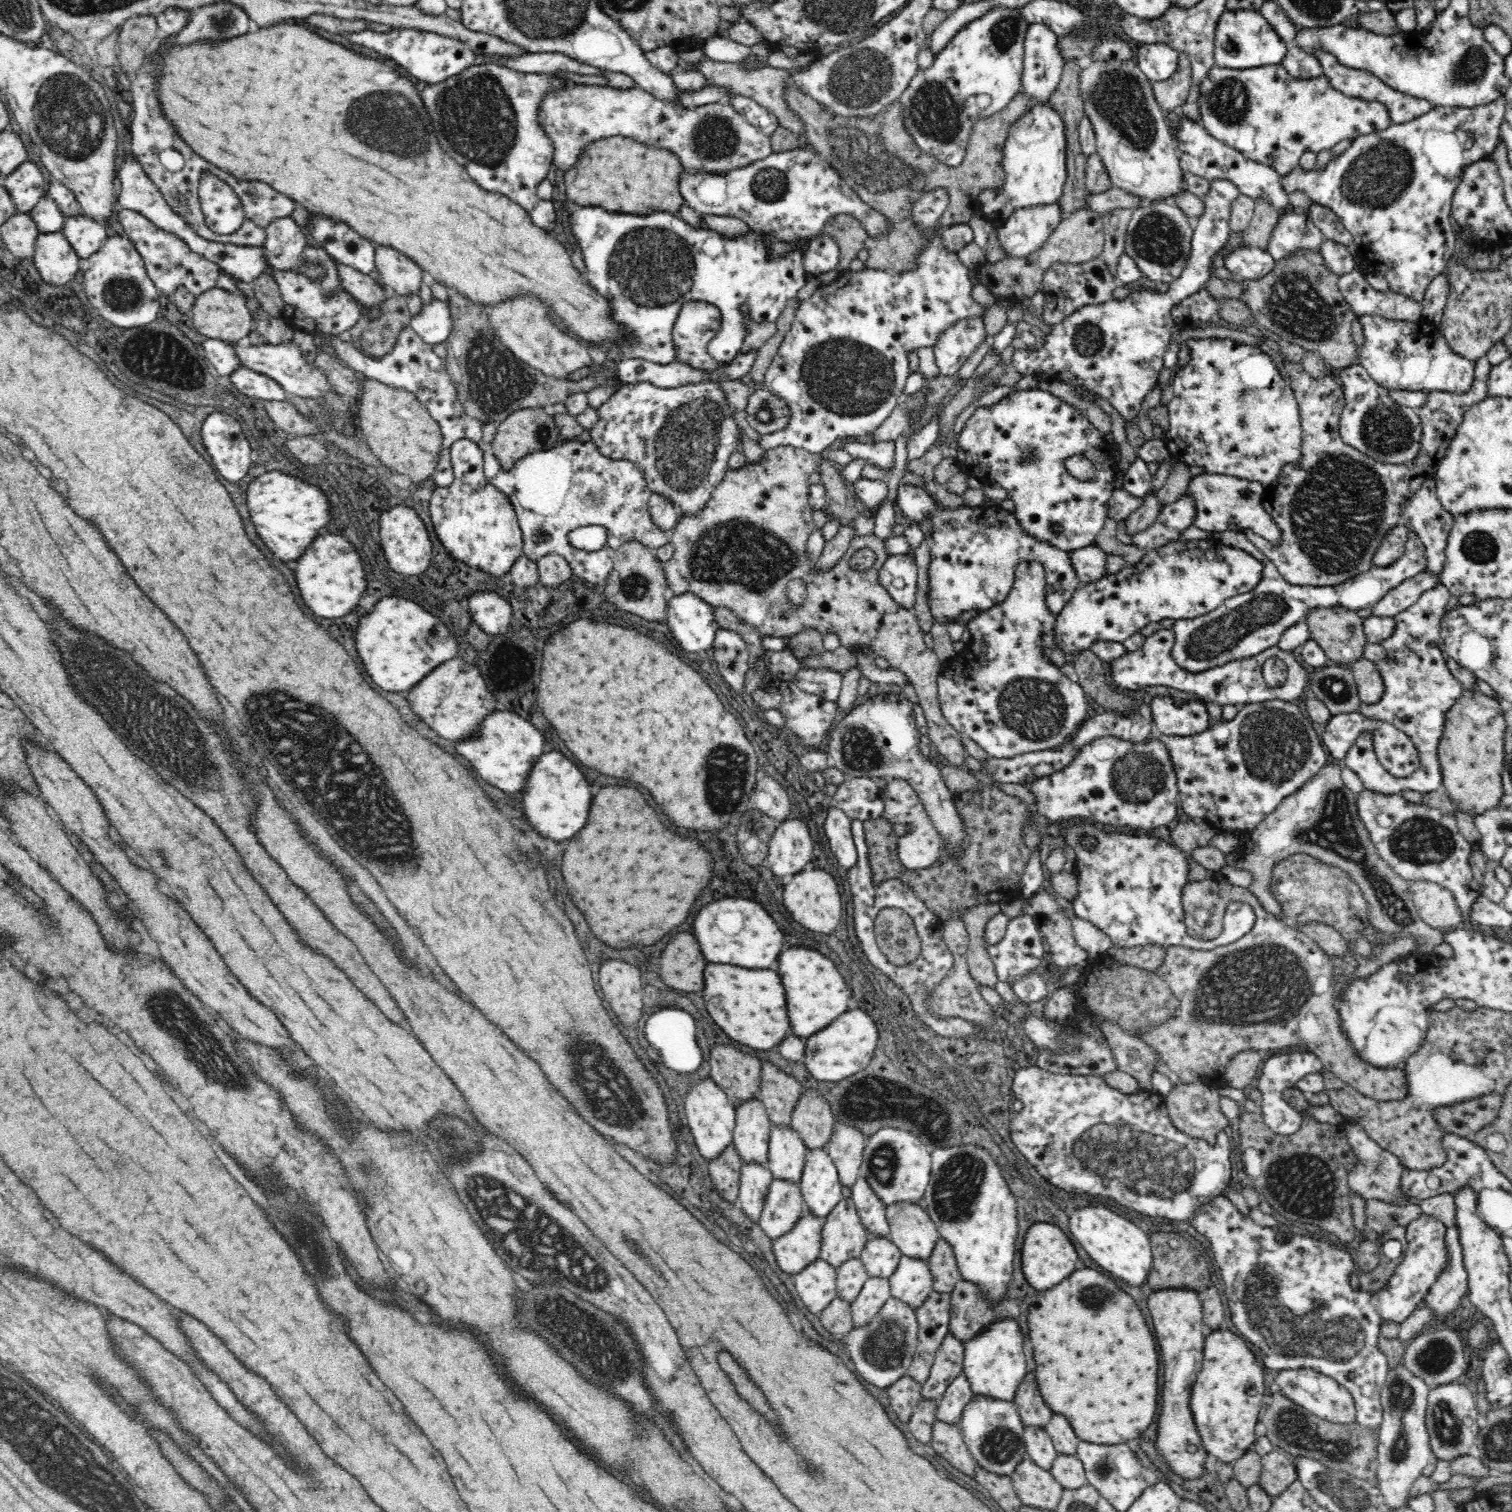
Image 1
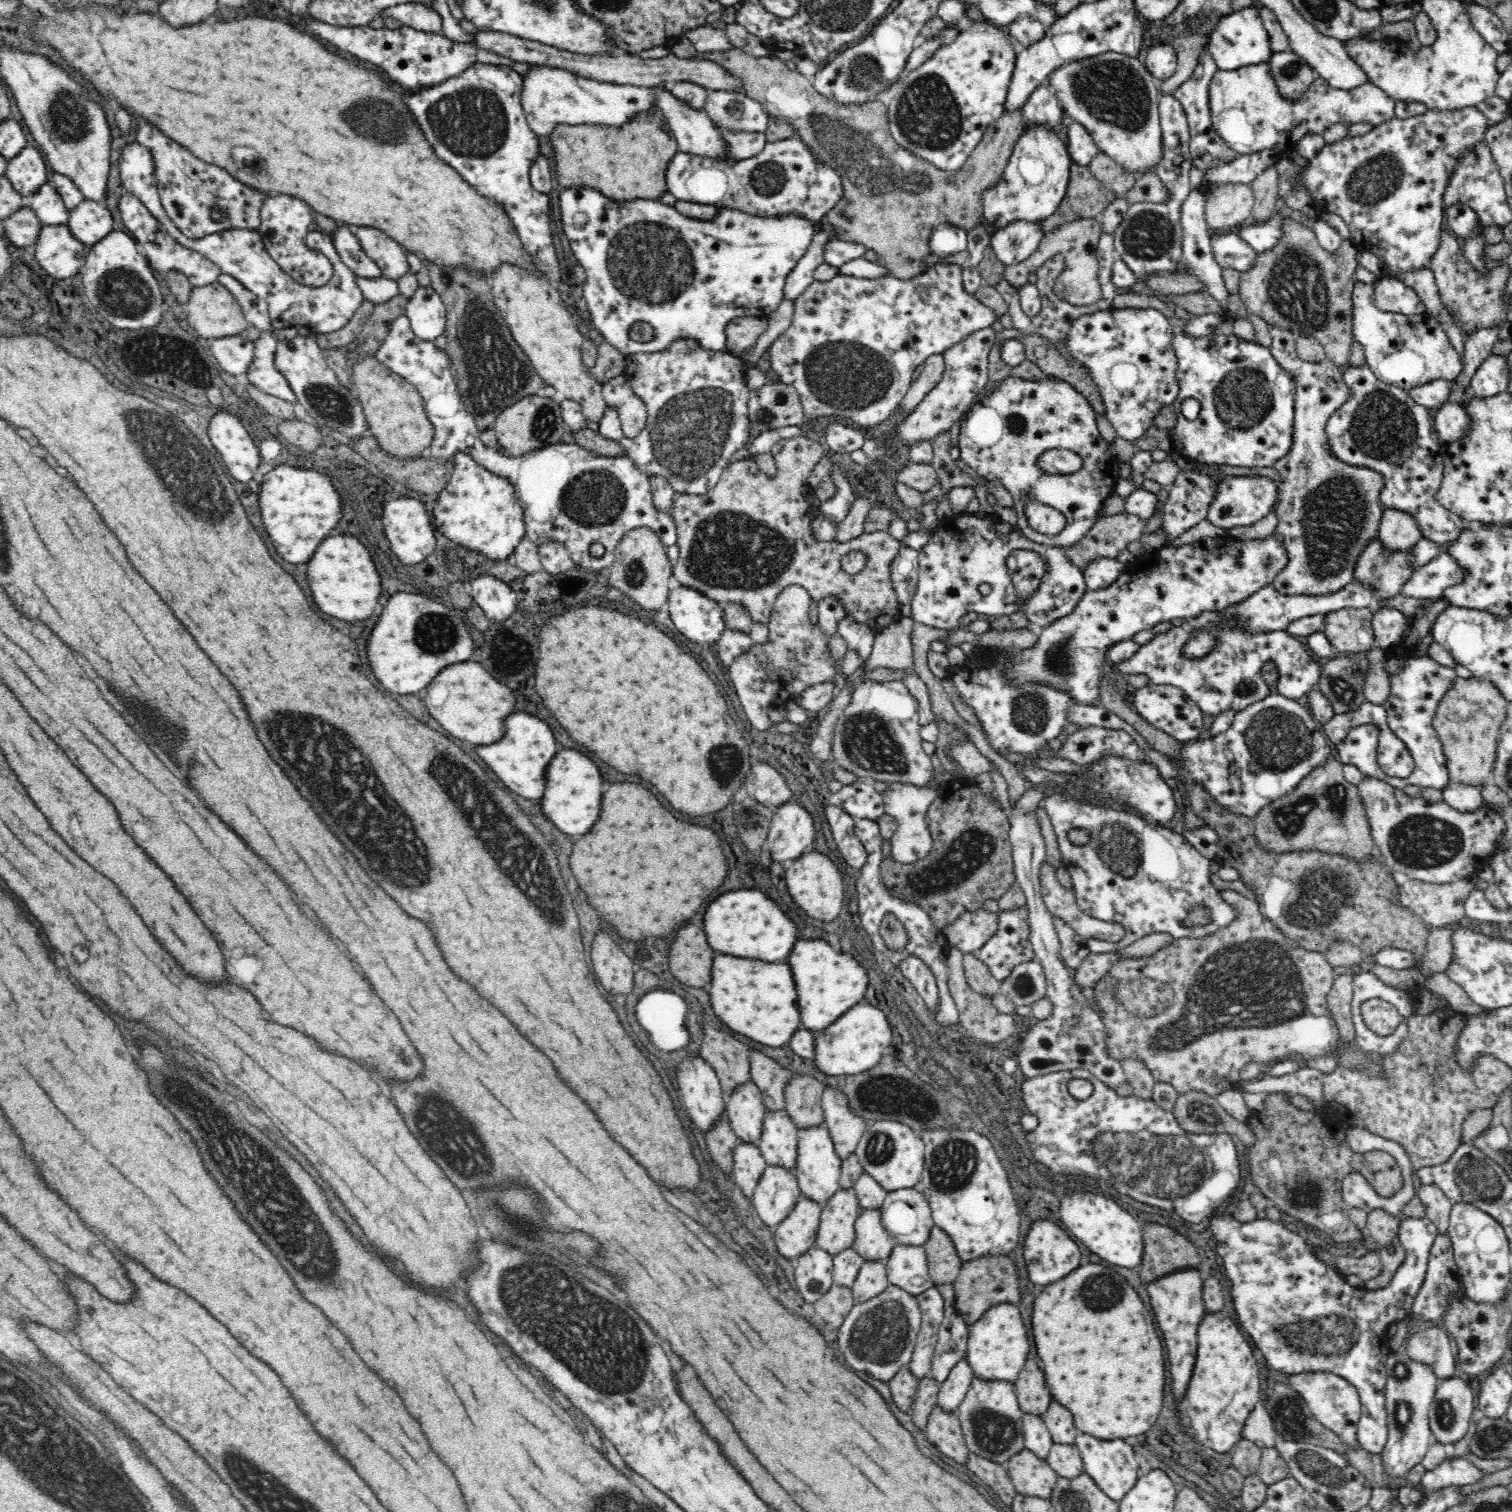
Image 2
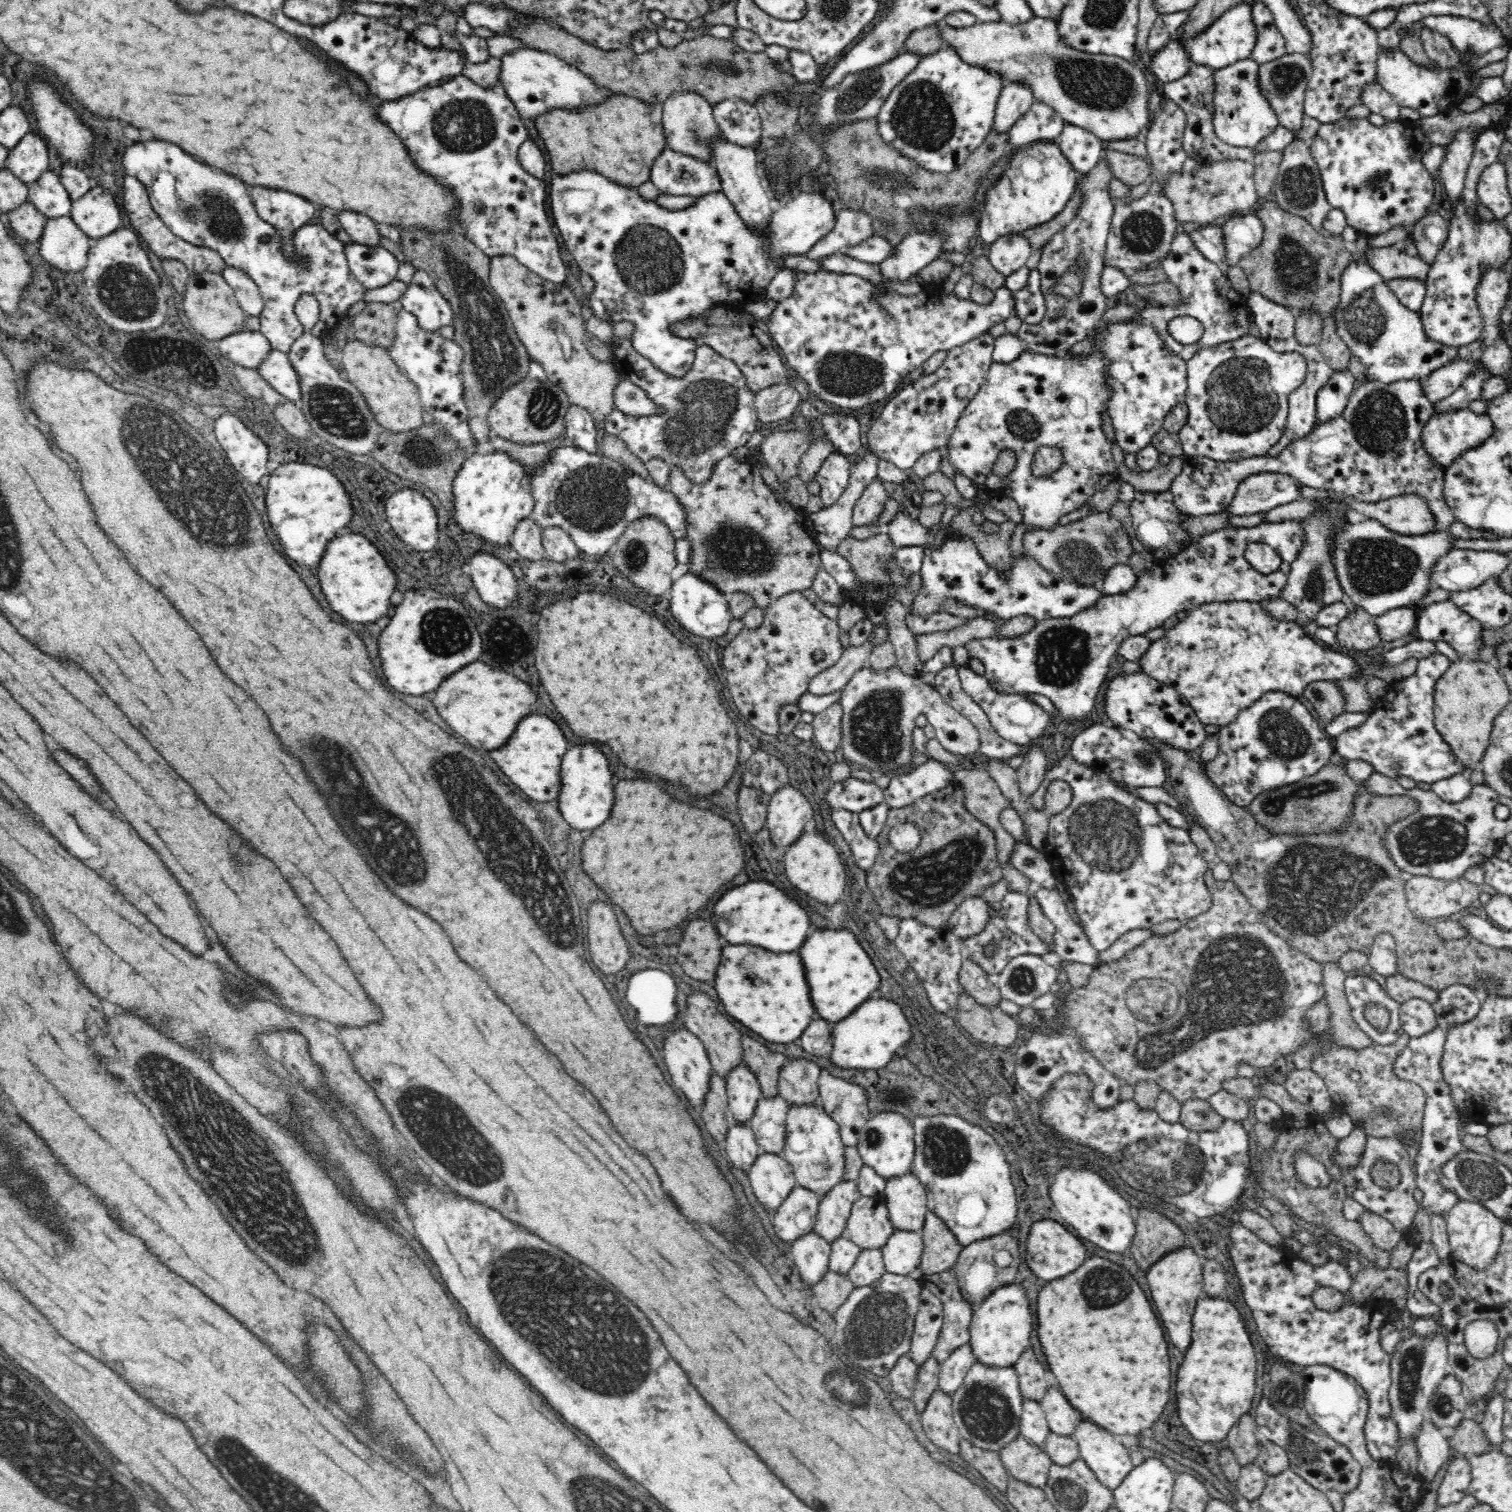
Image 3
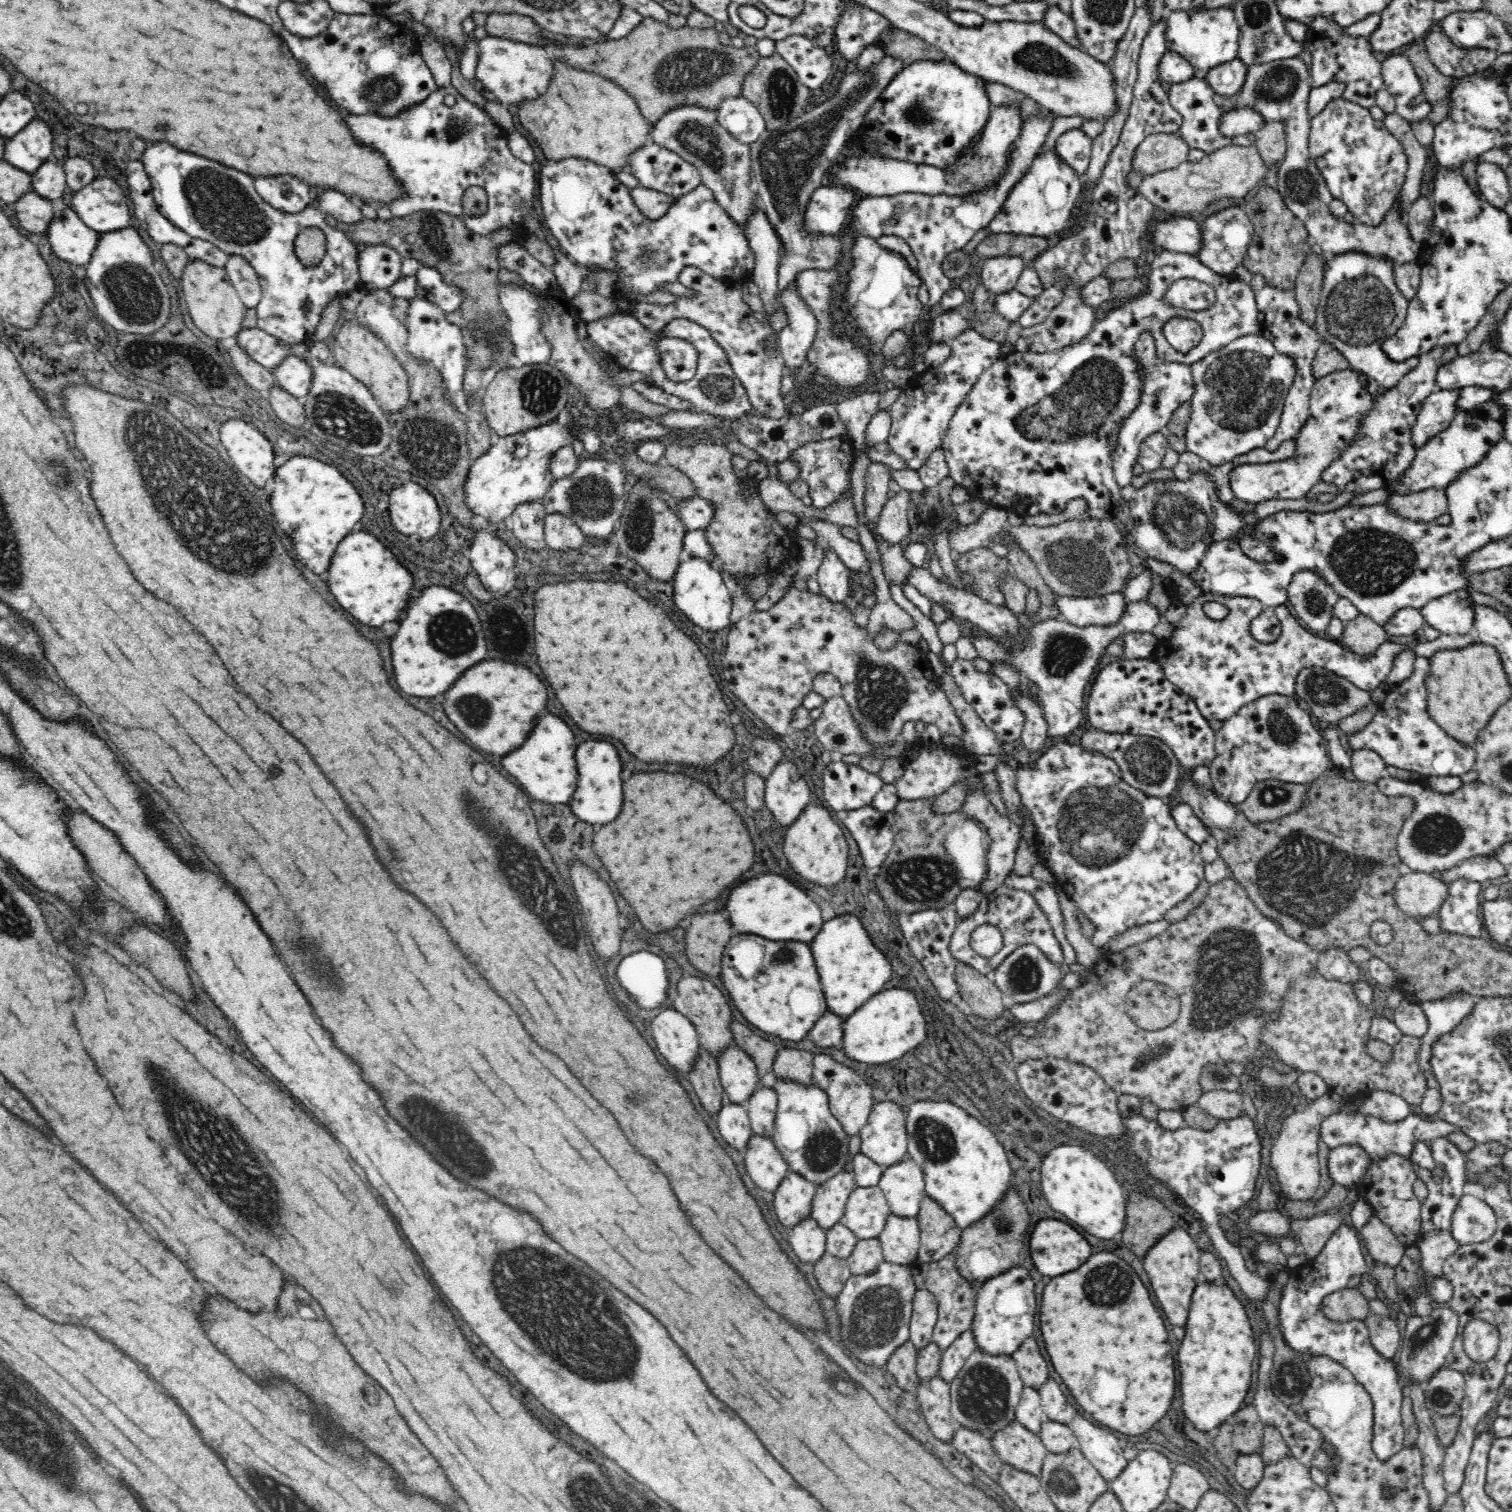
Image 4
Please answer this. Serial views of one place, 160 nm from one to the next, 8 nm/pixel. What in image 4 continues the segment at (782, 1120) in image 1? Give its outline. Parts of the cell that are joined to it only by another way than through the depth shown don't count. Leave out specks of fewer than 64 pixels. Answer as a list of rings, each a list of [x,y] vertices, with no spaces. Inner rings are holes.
[[[736,1019],[732,1020],[730,1028],[734,1044],[752,1057],[761,1086],[774,1089],[778,1084],[778,1078],[773,1071],[774,1059],[779,1051],[776,1045],[754,1034],[748,1026]]]

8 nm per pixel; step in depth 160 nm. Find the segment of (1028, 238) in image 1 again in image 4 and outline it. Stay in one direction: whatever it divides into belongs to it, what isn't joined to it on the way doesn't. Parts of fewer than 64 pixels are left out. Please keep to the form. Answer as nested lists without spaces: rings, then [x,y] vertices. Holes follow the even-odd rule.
[[[998,256],[981,263],[981,282],[997,295],[1014,289],[1020,273],[1026,268],[1021,256]]]

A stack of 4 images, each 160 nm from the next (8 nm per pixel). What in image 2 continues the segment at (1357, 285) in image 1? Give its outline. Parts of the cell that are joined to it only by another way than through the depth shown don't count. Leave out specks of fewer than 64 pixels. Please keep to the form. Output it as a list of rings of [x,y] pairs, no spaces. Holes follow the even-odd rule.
[[[1382,276],[1372,290],[1372,301],[1381,312],[1392,312],[1403,316],[1421,316],[1425,307],[1416,291],[1404,282]]]

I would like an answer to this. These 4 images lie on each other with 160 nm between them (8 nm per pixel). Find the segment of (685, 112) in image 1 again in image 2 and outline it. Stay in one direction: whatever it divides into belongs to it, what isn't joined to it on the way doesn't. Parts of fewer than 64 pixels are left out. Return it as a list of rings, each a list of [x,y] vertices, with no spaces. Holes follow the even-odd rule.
[[[532,65],[523,81],[522,107],[529,127],[538,138],[548,138],[560,124],[621,127],[638,115],[653,113],[656,107],[649,87],[603,83],[560,68]],[[715,122],[714,125],[716,125],[716,127],[720,129],[720,133],[722,133],[722,139],[724,139],[724,143],[726,143],[726,157],[728,157],[730,160],[741,161],[759,155],[768,143],[767,138],[765,137],[765,133],[763,132],[744,132],[743,130],[730,130],[729,128],[725,128],[725,126],[717,126]]]

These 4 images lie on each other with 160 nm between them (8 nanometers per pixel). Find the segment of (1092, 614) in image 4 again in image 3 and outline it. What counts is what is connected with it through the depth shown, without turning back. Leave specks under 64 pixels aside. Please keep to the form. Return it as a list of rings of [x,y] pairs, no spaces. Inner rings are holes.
[[[955,530],[947,535],[941,546],[933,547],[927,543],[923,549],[924,558],[919,572],[920,590],[915,592],[913,602],[908,608],[912,616],[927,617],[931,614],[946,613],[945,603],[954,600],[960,605],[996,614],[1004,621],[1024,615],[1038,622],[1074,616],[1084,608],[1094,606],[1096,600],[1103,596],[1093,586],[1061,580],[1053,572],[1042,568],[1039,562],[1026,552],[1018,556],[1011,552],[1008,570],[998,572],[988,566],[972,538]]]

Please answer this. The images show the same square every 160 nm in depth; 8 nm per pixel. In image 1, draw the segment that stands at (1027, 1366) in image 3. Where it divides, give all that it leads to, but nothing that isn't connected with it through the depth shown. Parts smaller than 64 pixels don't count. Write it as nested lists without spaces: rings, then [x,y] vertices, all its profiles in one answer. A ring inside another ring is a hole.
[[[1032,1372],[1017,1388],[1013,1403],[1016,1405],[1016,1411],[1022,1419],[1024,1428],[1044,1429],[1052,1418],[1052,1410],[1044,1404],[1042,1396],[1038,1392],[1038,1386],[1036,1386],[1036,1376]]]

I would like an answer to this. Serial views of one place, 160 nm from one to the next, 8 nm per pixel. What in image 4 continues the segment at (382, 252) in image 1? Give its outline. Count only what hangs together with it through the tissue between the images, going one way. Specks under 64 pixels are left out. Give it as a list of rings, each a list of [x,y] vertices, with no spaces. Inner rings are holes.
[[[332,189],[318,191],[315,194],[315,203],[327,217],[334,218],[348,225],[360,222],[362,216],[361,206],[346,195]]]

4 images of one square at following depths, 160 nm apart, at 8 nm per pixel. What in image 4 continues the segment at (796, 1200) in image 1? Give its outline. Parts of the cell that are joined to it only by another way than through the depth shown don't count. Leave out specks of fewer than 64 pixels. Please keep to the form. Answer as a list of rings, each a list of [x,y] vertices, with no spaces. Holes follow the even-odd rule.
[[[752,1135],[745,1155],[748,1176],[758,1188],[774,1194],[790,1170],[773,1139]]]

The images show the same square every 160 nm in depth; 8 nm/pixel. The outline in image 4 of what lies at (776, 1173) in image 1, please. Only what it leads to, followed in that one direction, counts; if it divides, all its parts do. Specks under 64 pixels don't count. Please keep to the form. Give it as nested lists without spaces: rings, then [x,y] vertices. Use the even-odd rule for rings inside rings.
[[[759,1084],[757,1091],[744,1104],[754,1135],[773,1138],[778,1099],[776,1090]]]

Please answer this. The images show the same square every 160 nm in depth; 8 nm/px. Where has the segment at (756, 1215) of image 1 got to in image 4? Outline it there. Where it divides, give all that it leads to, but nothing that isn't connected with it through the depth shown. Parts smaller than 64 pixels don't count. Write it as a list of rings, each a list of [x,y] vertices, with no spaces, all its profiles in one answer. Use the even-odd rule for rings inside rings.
[[[724,1098],[717,1114],[718,1130],[722,1138],[739,1152],[745,1152],[753,1134],[744,1105],[737,1105]]]

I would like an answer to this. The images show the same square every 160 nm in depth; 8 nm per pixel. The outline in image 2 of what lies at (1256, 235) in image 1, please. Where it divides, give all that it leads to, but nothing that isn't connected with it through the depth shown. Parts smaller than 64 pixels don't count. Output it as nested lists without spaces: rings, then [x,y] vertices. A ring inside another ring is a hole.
[[[1274,166],[1268,167],[1251,182],[1250,188],[1254,193],[1254,204],[1248,223],[1262,224],[1272,218],[1272,212],[1274,212],[1274,206],[1279,197],[1277,182],[1278,172],[1274,170]]]

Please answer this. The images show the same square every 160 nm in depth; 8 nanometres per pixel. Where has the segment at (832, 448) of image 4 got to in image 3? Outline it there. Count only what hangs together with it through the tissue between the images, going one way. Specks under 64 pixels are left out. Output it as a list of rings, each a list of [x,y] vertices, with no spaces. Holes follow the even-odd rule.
[[[835,450],[826,458],[817,472],[815,481],[821,486],[820,498],[823,506],[832,506],[848,486],[852,472],[851,457]]]

